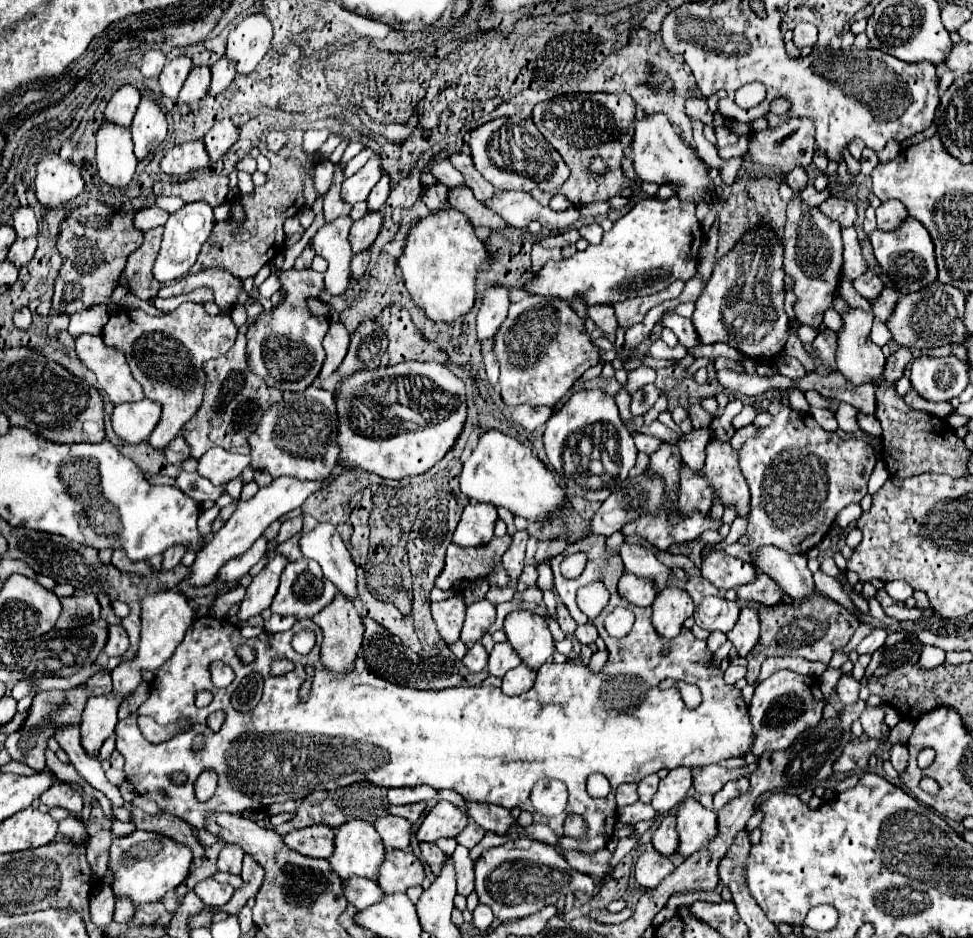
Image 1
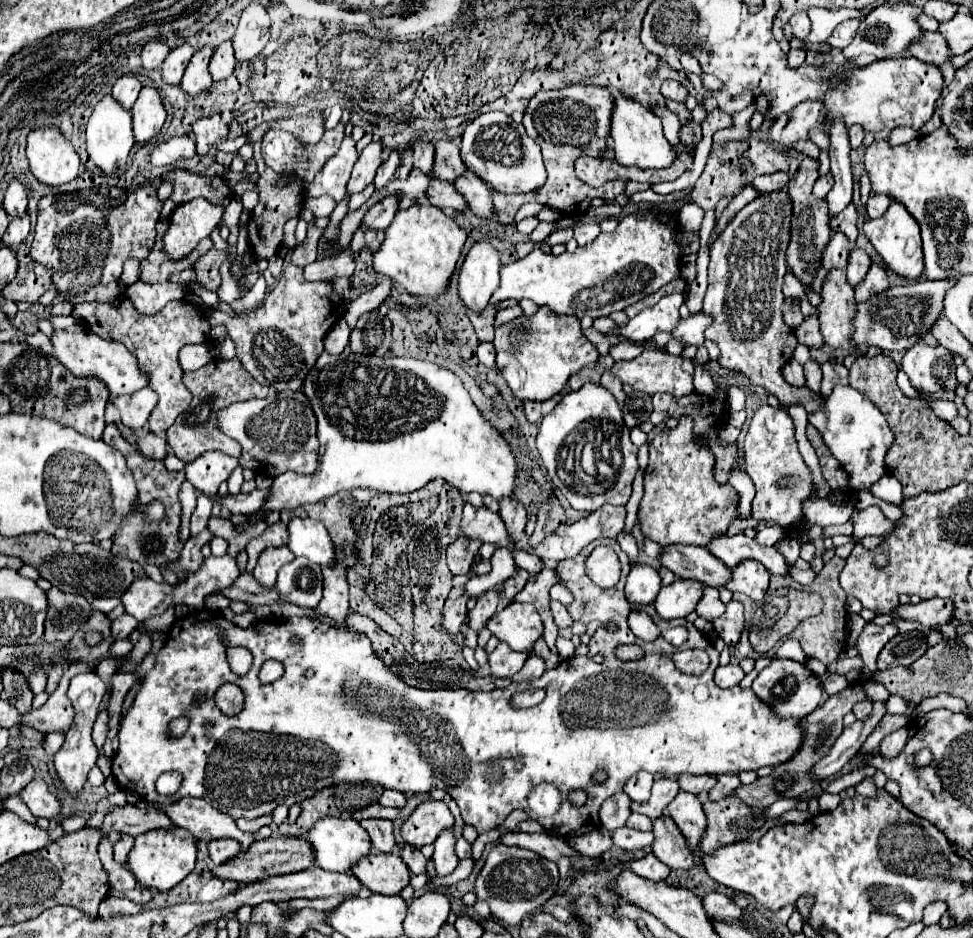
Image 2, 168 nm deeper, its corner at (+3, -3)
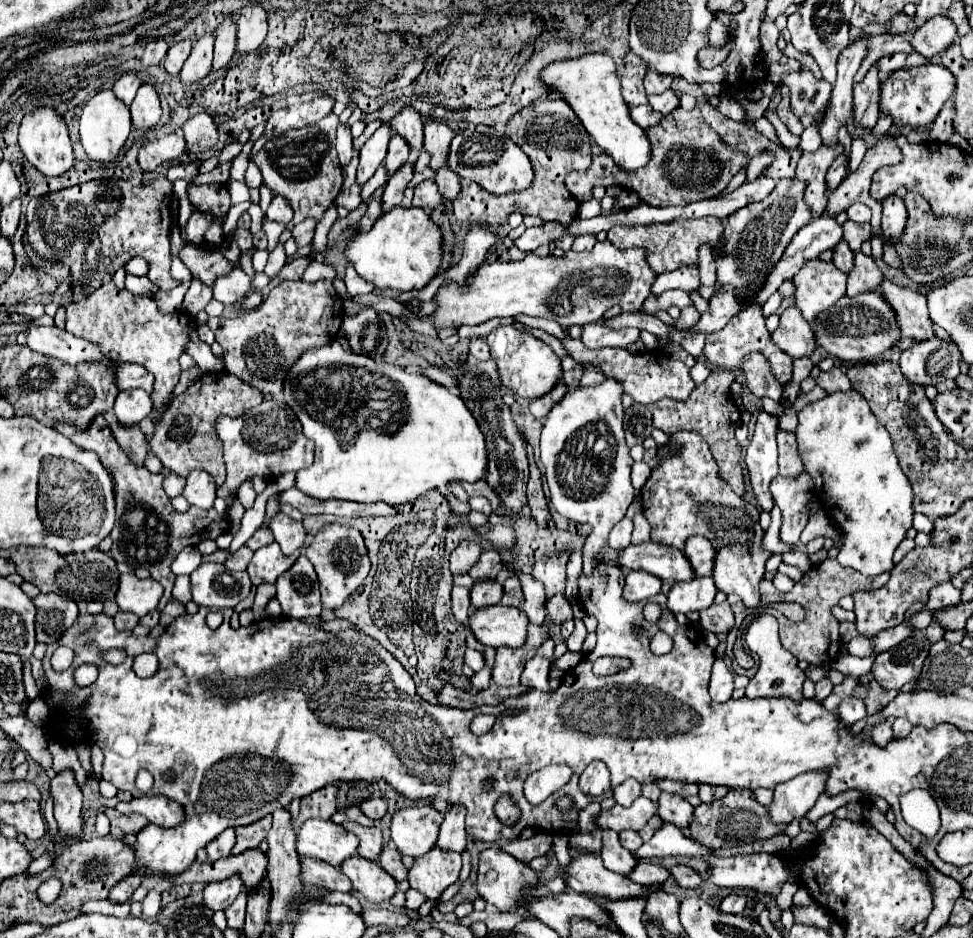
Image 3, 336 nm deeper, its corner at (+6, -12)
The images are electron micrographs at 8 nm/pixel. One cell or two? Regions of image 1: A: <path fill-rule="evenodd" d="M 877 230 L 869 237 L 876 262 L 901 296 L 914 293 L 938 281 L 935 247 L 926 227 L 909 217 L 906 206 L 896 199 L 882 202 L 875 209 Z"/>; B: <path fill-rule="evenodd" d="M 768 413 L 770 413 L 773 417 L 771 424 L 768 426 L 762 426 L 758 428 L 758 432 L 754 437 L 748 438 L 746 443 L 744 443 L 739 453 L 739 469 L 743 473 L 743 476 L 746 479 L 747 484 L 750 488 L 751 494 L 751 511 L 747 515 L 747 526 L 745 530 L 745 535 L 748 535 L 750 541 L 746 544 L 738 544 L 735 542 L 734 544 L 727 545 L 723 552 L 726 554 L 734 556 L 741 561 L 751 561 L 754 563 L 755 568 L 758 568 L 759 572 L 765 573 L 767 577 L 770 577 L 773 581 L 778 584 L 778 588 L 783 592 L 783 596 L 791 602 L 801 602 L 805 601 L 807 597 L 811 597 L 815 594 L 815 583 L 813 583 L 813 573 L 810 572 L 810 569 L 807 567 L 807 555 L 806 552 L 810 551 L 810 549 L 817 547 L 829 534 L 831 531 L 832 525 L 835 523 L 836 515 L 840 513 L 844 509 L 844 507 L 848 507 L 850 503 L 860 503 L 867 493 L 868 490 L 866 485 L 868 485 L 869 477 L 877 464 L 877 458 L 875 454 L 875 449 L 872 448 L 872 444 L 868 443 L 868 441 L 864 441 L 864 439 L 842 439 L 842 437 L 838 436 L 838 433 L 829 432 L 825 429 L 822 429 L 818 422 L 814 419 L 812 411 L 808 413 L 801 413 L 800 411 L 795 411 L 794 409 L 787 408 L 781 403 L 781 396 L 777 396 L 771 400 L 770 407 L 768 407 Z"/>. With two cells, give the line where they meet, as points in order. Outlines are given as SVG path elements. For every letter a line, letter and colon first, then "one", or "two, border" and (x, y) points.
A: two, border (908, 215), (893, 230), (877, 230)
B: two, border (804, 554), (789, 554), (781, 548), (767, 545), (756, 550), (752, 554), (751, 560)

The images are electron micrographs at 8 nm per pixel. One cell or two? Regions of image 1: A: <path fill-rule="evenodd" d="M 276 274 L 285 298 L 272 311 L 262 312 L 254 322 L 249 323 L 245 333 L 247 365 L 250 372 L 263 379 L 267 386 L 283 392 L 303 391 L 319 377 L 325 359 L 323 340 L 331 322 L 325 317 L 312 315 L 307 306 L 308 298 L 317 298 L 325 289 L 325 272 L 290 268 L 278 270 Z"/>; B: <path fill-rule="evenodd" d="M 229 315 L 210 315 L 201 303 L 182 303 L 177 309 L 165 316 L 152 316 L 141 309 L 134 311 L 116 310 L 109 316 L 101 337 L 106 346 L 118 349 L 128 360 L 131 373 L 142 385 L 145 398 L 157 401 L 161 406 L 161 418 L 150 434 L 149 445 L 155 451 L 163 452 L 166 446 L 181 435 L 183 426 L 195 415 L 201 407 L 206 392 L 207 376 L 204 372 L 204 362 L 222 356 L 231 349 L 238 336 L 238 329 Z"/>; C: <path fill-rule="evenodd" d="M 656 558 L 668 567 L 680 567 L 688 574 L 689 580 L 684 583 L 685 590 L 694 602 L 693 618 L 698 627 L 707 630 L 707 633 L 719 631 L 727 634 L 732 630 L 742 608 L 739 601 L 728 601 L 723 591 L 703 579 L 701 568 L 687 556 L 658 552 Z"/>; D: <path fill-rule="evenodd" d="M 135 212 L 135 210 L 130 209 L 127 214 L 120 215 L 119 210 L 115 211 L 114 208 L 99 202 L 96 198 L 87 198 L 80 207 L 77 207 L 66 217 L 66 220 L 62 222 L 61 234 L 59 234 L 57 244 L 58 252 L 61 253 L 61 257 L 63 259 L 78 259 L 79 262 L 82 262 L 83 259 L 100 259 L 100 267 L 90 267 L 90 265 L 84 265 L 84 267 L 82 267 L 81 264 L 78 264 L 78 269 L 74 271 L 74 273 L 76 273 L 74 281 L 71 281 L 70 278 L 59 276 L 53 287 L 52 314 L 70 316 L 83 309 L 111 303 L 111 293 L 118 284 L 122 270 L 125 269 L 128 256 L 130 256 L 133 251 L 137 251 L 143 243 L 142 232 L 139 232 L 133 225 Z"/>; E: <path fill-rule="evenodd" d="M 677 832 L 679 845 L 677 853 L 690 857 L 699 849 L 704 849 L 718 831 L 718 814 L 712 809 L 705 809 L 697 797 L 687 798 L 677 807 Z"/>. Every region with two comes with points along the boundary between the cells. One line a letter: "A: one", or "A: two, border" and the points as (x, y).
A: one
B: one
C: one
D: one
E: one

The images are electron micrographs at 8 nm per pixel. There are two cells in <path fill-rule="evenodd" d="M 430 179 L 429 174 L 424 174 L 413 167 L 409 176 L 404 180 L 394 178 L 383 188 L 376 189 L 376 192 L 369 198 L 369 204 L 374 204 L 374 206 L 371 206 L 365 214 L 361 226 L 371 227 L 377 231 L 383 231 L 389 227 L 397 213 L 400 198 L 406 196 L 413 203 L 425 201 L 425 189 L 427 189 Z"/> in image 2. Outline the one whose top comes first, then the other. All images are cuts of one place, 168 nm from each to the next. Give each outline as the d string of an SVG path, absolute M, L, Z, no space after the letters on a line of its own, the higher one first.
M413 167L409 176L404 180L394 178L383 188L376 189L376 192L369 198L369 204L375 204L392 194L398 194L401 199L406 196L413 203L425 201L425 189L427 189L430 179L429 174L424 174L424 172Z
M392 194L376 202L374 206L370 207L367 214L365 214L361 226L364 228L371 227L377 231L383 231L389 227L389 224L391 224L391 221L397 213L399 200L400 196L398 194Z

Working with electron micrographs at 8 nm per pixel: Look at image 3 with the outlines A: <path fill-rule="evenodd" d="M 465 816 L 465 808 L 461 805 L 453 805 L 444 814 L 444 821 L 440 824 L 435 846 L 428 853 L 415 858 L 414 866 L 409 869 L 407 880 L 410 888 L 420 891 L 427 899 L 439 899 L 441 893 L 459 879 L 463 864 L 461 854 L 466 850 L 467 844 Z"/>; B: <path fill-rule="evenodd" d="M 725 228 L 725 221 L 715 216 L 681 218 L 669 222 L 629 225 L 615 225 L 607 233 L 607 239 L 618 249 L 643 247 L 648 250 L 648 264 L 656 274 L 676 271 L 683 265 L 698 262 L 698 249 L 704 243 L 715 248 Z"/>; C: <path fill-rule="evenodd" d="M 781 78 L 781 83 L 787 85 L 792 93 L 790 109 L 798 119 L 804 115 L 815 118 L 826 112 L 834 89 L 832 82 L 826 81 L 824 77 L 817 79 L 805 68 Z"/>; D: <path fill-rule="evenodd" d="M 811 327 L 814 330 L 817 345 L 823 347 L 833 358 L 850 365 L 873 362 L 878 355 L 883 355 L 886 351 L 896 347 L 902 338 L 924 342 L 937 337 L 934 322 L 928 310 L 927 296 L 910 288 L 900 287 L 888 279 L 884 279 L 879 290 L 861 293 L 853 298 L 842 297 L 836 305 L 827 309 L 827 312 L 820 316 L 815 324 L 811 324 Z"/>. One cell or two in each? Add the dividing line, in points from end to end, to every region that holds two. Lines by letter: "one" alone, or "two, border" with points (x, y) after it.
A: two, border (434, 846), (443, 852), (455, 851), (460, 854)
B: one
C: one
D: two, border (879, 290), (894, 310), (903, 337)

